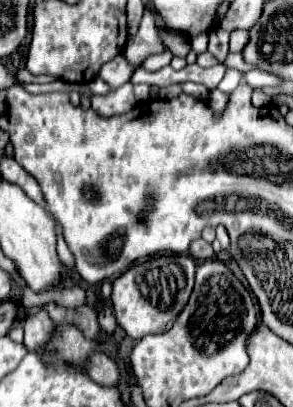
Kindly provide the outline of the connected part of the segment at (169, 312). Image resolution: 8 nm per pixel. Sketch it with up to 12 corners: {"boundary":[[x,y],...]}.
{"boundary":[[157,256],[113,280],[119,328],[167,332],[189,300],[195,262]]}

